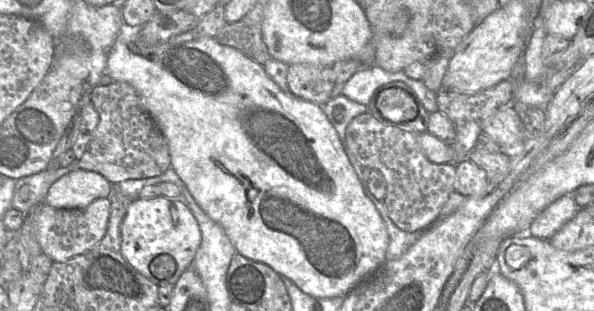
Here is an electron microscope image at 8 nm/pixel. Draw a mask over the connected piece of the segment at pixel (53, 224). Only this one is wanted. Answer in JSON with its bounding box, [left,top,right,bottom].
[36,198,110,262]

